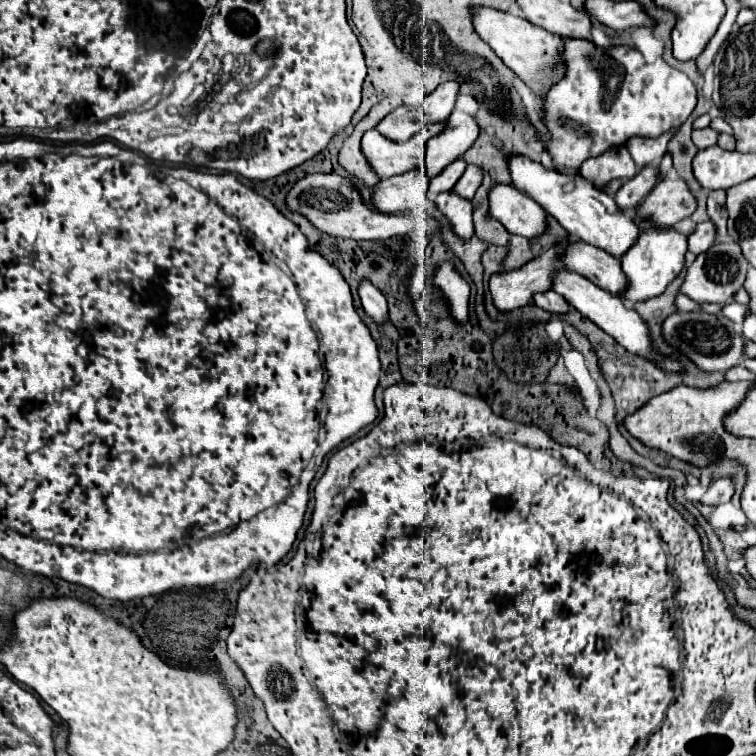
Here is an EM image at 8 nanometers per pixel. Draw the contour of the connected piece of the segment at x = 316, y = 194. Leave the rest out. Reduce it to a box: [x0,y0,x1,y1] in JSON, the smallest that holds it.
[285,174,415,240]

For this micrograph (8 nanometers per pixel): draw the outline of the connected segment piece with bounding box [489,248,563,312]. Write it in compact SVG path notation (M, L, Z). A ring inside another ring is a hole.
M551 248L521 268L493 274L489 278L489 290L495 308L499 312L513 312L529 306L537 292L547 292L551 288L551 272L563 266L557 260L559 252L561 248Z

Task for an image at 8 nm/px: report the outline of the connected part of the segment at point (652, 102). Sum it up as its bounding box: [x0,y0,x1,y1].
[541,36,697,174]

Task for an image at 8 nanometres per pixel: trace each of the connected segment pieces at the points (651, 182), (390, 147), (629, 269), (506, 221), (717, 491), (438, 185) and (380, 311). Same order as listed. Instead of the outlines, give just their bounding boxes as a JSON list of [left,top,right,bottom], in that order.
[[615,166,657,210],[361,124,443,178],[621,228,687,302],[489,184,545,238],[699,480,733,506],[429,158,467,194],[359,282,389,326]]

